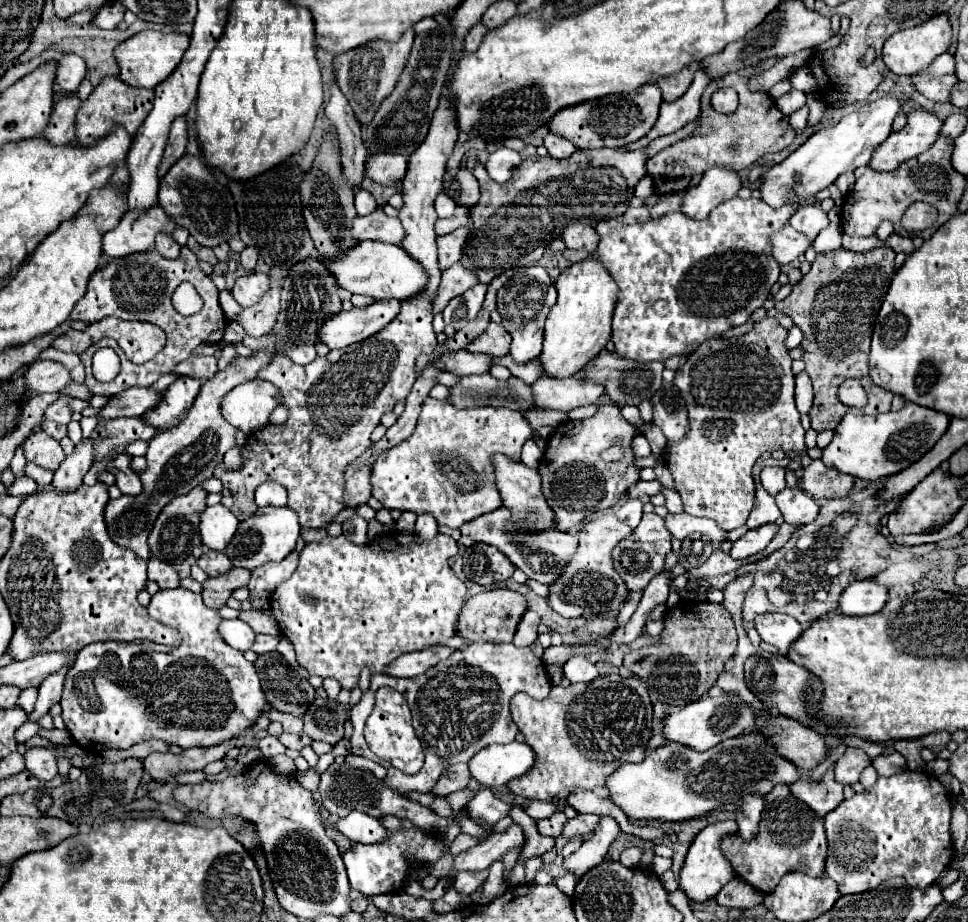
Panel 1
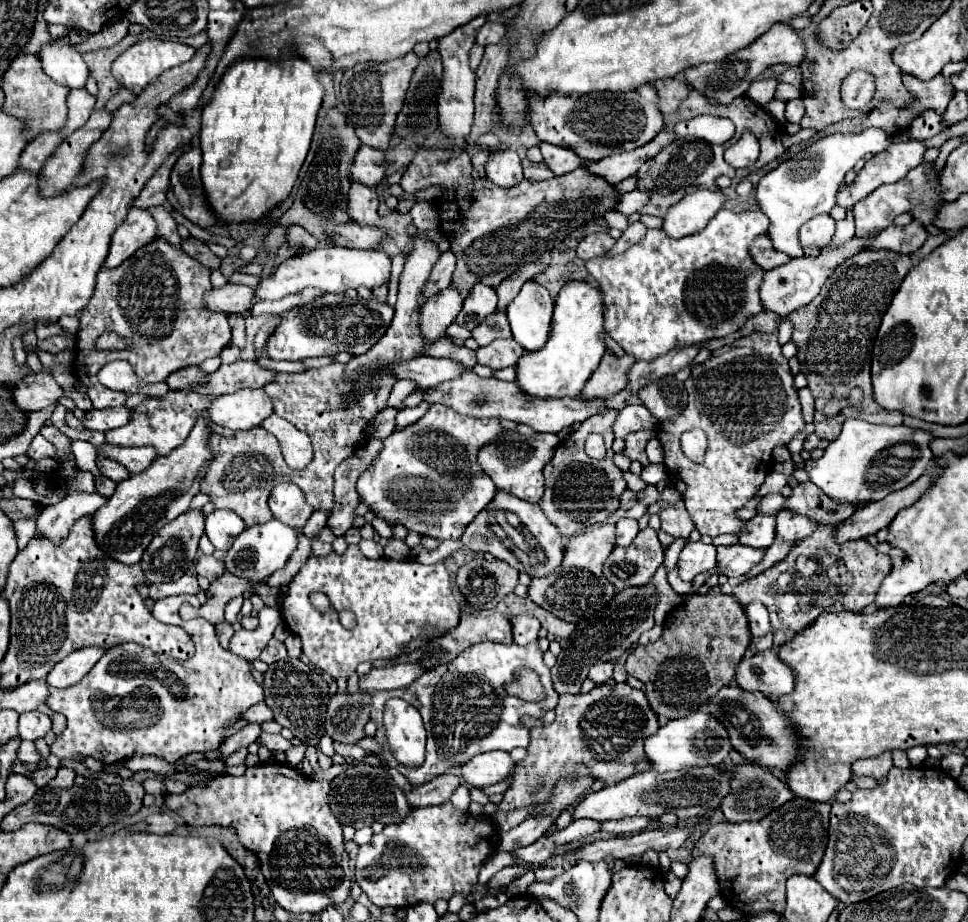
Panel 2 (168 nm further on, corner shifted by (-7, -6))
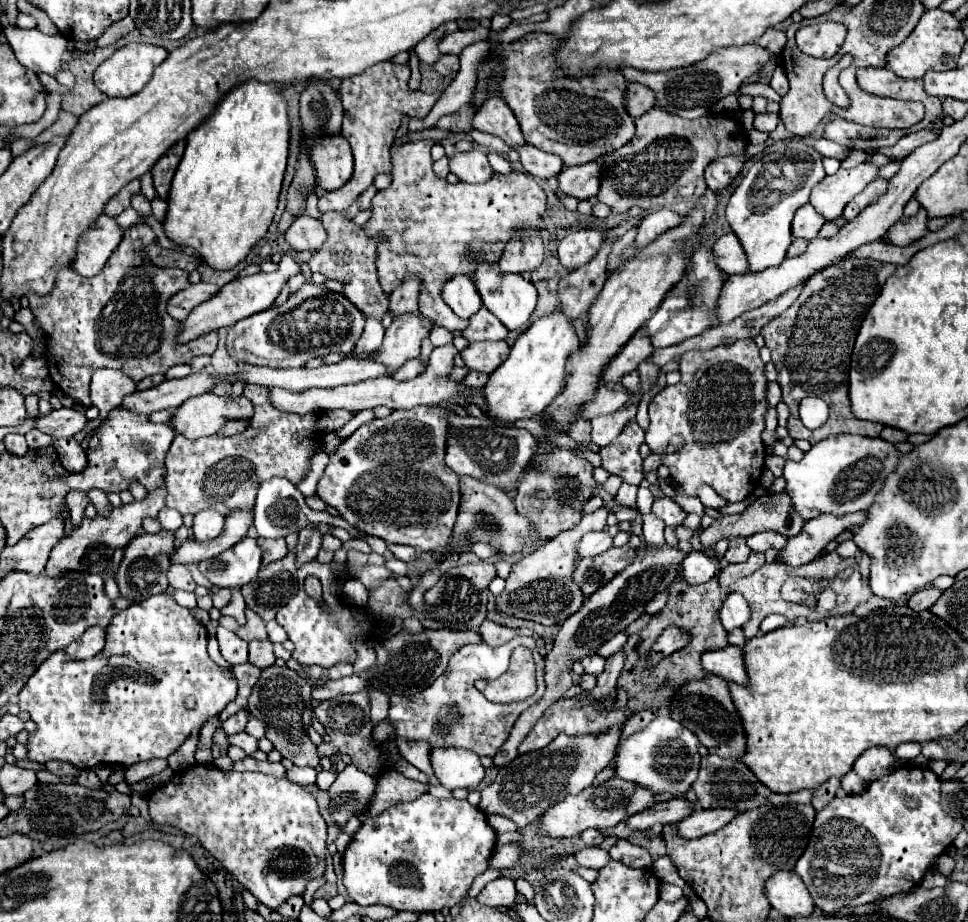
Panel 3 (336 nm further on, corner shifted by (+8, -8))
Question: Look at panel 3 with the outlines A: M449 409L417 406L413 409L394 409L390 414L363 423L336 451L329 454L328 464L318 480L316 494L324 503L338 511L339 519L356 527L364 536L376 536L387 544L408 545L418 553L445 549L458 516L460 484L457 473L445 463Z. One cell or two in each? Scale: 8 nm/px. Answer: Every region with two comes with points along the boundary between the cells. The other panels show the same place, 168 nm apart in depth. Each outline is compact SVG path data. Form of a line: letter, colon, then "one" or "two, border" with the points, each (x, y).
A: one

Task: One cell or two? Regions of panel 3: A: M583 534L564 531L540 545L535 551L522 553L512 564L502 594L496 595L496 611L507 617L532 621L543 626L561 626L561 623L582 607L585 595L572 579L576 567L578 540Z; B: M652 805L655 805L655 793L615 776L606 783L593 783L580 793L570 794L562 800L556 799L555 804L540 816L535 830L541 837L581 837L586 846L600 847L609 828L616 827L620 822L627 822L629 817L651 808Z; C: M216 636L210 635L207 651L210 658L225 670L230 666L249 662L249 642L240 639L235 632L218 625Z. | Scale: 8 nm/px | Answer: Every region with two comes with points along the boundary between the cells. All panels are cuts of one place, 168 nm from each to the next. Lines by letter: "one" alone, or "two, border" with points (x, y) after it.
A: one
B: two, border (606, 831), (587, 828), (580, 836)
C: two, border (216, 636), (220, 654), (231, 664)

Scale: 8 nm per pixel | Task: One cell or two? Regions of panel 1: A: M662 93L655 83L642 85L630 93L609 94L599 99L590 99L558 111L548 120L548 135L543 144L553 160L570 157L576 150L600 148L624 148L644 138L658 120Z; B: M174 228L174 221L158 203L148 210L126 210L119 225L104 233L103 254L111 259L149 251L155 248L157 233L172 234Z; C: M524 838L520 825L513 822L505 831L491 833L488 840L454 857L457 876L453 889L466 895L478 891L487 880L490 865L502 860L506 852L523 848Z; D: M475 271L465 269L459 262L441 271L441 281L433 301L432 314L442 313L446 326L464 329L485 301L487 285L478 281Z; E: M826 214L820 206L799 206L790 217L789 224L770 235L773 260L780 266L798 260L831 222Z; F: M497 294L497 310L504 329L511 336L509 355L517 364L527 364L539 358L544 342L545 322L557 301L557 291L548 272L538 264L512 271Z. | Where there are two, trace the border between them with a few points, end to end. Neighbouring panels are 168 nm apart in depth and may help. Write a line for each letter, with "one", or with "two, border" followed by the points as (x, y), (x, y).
A: two, border (548, 132), (565, 138), (576, 149)
B: one
C: two, border (488, 868), (472, 871), (457, 872)
D: two, border (479, 282), (452, 298), (442, 312)
E: two, border (789, 223), (795, 230), (811, 241)
F: one

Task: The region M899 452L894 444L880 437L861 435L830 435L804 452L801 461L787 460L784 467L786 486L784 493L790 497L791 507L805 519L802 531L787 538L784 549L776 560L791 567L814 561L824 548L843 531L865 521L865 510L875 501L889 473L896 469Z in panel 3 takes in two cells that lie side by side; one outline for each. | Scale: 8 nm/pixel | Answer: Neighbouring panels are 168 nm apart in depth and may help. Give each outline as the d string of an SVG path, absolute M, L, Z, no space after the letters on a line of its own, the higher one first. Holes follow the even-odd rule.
M830 435L804 452L801 461L786 461L783 492L790 497L791 507L805 520L825 514L842 517L858 511L865 512L875 501L889 473L896 469L899 456L894 444L880 437Z
M863 511L842 517L825 514L805 520L802 531L794 537L787 538L787 544L778 553L776 560L791 567L799 567L814 561L821 557L824 548L838 535L863 521L865 521Z

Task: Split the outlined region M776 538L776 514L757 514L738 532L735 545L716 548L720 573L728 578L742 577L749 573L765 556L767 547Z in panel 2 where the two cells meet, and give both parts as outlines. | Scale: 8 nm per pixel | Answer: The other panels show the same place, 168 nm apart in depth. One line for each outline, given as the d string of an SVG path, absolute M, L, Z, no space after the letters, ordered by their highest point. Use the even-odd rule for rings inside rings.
M757 514L738 532L738 542L758 550L766 550L776 538L776 514Z
M748 545L719 546L716 548L716 559L720 573L728 578L742 577L749 573L765 556L765 550L758 550Z

